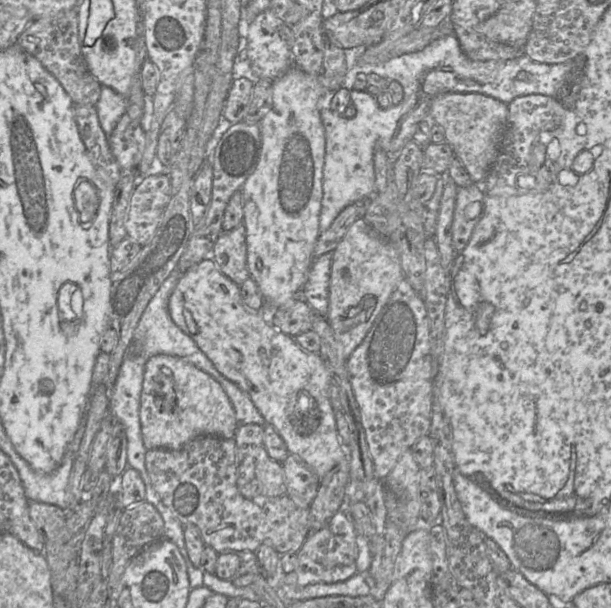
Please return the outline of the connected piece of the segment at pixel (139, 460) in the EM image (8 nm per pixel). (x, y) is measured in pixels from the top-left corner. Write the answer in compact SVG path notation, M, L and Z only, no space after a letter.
M175 270L164 281L158 292L151 299L142 313L138 325L134 331L132 342L129 345L122 361L115 384L111 389L110 414L116 421L120 422L125 427L128 440L128 467L131 467L140 473L146 488L146 501L151 503L160 513L164 521L165 538L173 542L183 556L187 566L190 589L192 589L203 586L204 571L195 567L191 562L185 545L184 525L159 498L158 494L152 487L152 483L145 466L147 449L144 446L140 422L141 394L143 389L145 364L149 358L160 354L178 357L184 361L187 361L208 373L222 386L233 406L238 425L257 424L260 426L266 426L266 422L253 404L247 392L224 377L216 369L212 361L198 347L195 341L190 336L185 334L171 319L168 311L169 298L181 276L182 274Z

